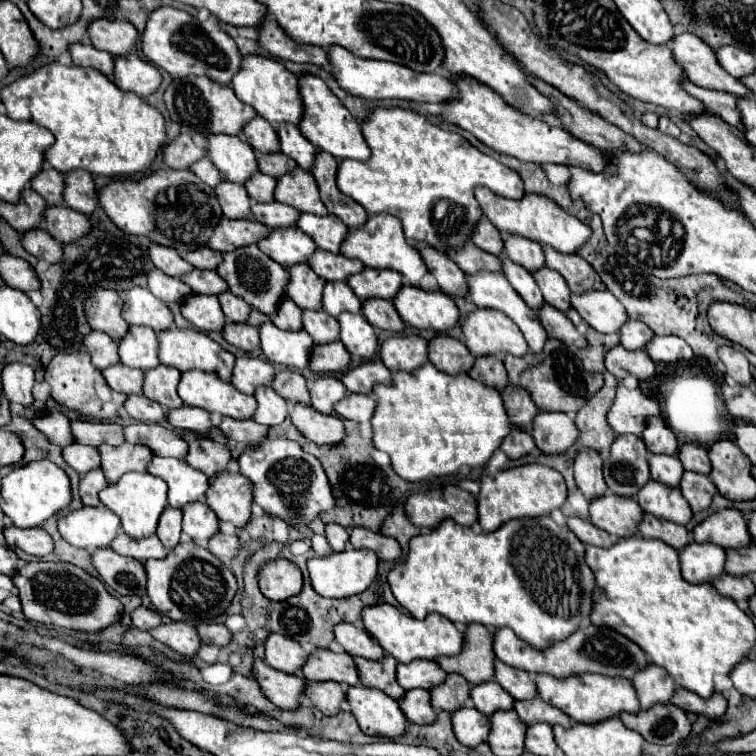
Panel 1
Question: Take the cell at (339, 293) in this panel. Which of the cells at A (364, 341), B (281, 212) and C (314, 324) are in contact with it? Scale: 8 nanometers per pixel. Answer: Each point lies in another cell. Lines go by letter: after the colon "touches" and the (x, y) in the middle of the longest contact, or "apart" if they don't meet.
A: touches (349, 312)
B: apart
C: touches (329, 314)

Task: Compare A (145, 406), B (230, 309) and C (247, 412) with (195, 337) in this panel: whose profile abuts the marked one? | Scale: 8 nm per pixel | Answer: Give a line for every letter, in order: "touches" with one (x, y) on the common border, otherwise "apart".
A: apart
B: apart
C: touches (207, 371)

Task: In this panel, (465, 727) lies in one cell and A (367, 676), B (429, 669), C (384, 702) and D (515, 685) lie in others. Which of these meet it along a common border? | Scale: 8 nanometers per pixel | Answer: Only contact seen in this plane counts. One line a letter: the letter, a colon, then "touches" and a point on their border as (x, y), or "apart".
A: apart
B: apart
C: apart
D: apart

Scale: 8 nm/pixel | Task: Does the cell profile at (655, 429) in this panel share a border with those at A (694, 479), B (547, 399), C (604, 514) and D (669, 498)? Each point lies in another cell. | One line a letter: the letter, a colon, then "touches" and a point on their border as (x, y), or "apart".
A: apart
B: apart
C: apart
D: apart

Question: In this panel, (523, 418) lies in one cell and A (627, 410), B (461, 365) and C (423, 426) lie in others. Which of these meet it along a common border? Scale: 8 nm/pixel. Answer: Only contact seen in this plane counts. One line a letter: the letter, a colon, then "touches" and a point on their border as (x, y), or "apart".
A: apart
B: apart
C: touches (505, 409)

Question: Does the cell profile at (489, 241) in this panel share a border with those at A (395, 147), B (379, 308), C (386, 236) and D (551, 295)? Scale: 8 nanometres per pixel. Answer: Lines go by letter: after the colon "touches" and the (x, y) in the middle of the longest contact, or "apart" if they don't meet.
A: touches (473, 228)
B: apart
C: apart
D: apart

